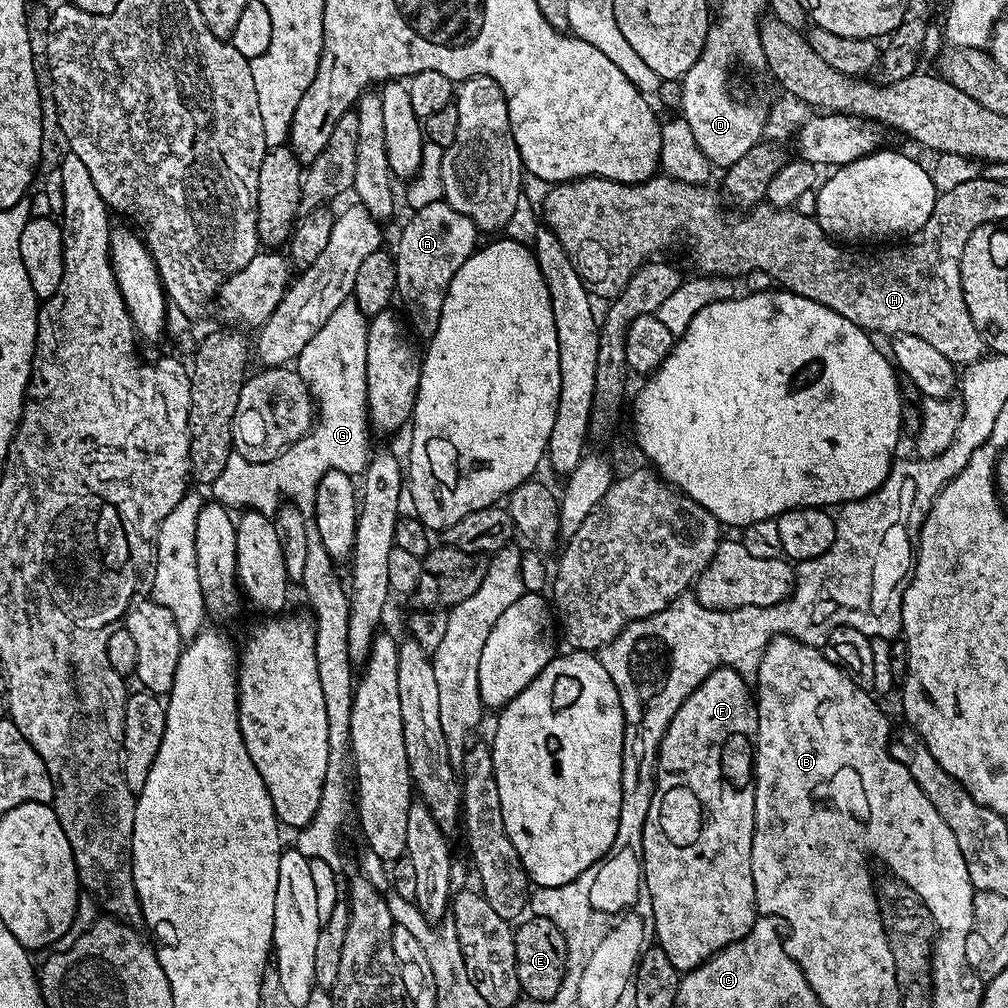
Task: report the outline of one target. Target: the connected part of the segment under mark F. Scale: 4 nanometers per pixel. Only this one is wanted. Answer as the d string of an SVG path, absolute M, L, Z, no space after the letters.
M727 666L714 669L700 685L695 688L678 706L666 734L662 738L659 750L656 751L656 789L652 791L652 801L648 817L644 823L642 834L642 850L644 851L644 881L648 887L648 897L652 899L654 910L654 926L656 927L655 943L666 950L666 958L674 962L674 966L682 974L694 970L711 956L717 956L726 946L741 940L754 926L758 919L756 895L754 894L754 874L750 870L750 854L754 838L754 765L756 762L756 735L758 734L758 714L753 689L749 681L739 676L733 668Z

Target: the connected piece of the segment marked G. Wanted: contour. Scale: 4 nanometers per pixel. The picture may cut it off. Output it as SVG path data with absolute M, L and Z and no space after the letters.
M355 302L344 303L325 324L314 338L307 342L294 361L294 370L302 378L302 382L309 392L314 394L314 423L308 430L305 439L294 442L284 451L282 456L274 458L265 464L250 464L246 458L235 454L226 458L226 466L222 474L214 478L210 486L211 499L232 510L251 510L261 512L263 516L275 517L276 509L281 507L282 499L291 502L300 509L300 513L308 518L316 511L316 491L322 474L330 470L345 472L356 478L367 468L370 459L368 436L370 425L368 422L368 387L366 386L366 342L368 341L368 321L363 310Z

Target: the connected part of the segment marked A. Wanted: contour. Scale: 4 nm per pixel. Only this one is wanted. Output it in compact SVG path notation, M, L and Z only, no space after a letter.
M445 199L415 209L411 215L412 221L401 230L400 241L394 251L396 288L399 299L410 304L408 320L413 333L427 342L437 332L442 303L454 274L458 274L462 262L477 251L478 229L470 218L466 218L466 214L458 214L458 210L454 210L454 206L450 206Z

